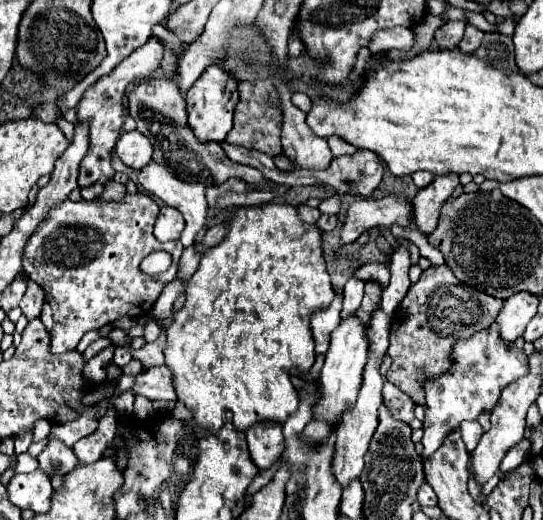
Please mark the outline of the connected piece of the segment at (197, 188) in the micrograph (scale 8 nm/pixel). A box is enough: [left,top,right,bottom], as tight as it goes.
[138,162,206,246]

